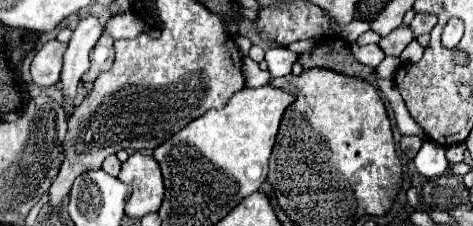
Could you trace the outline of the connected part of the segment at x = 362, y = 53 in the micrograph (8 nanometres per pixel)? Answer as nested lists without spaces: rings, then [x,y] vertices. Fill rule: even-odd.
[[[353,44],[351,48],[353,48],[355,58],[357,58],[361,64],[365,64],[365,66],[369,66],[369,68],[373,68],[373,70],[377,70],[379,64],[381,64],[383,58],[385,58],[385,54],[381,52],[381,48],[375,46],[375,44],[369,44],[369,46],[363,46],[363,48],[359,48],[359,46]]]

